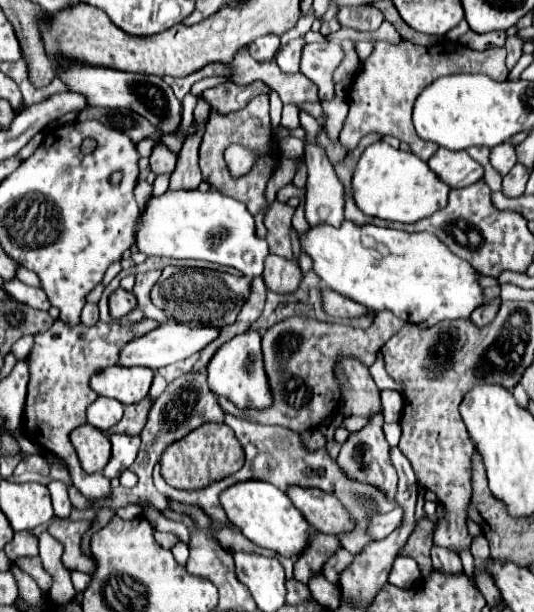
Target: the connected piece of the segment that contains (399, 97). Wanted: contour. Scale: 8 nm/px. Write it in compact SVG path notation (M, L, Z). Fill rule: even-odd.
M401 39L399 43L375 41L371 55L363 61L363 69L353 77L351 83L351 91L347 97L349 115L339 137L341 145L347 151L353 151L357 143L369 133L393 135L399 141L405 141L417 157L429 161L439 145L433 145L431 141L421 141L421 137L417 137L411 119L413 101L417 99L417 93L425 89L425 85L431 85L435 79L451 73L487 73L495 81L505 81L509 73L505 67L505 49L491 47L485 51L475 51L455 41L441 41L431 47L415 45L407 39Z

